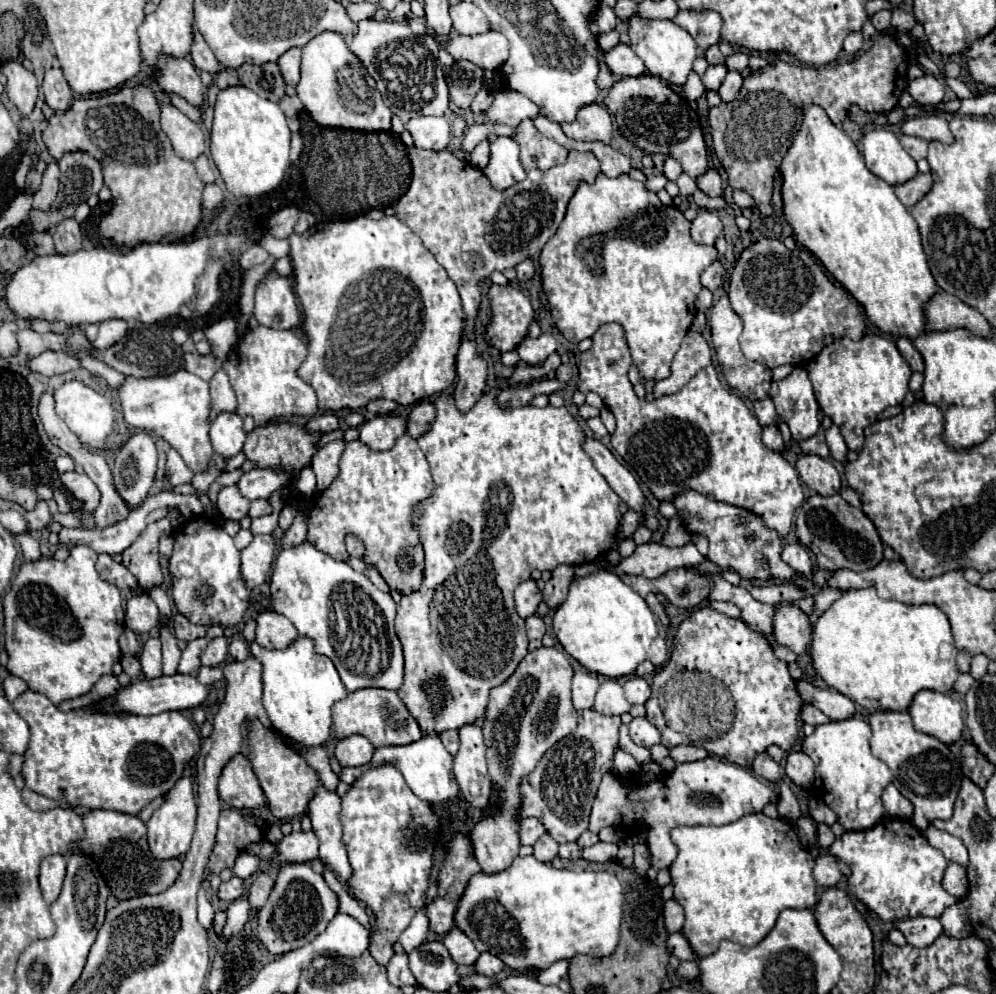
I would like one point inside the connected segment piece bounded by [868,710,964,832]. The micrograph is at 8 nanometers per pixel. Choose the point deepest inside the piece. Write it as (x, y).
(925, 771)

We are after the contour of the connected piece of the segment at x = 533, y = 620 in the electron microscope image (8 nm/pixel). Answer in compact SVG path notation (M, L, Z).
M530 616L526 618L526 630L528 630L528 638L530 640L542 640L546 628L544 628L544 622L540 616Z

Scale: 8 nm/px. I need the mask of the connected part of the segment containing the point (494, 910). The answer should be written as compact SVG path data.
M526 856L526 858L514 858L512 866L500 874L474 874L468 882L468 888L460 900L460 906L456 910L456 926L476 944L476 948L480 952L492 952L494 956L500 956L500 960L514 972L520 972L520 974L528 974L530 970L536 970L536 972L542 972L546 968L550 968L554 962L558 960L570 960L574 958L576 954L588 954L588 956L596 956L596 958L604 958L604 956L610 956L614 950L616 950L616 944L618 944L618 932L620 932L620 920L622 920L622 902L624 902L624 894L622 894L622 886L618 882L616 876L608 874L608 872L572 872L572 870L558 870L558 868L552 868L550 864L544 864L544 862L538 862L534 856Z

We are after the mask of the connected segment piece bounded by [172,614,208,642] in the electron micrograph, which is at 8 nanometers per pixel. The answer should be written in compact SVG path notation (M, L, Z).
M176 614L174 616L174 620L172 620L172 624L174 624L174 634L178 636L178 638L182 638L182 640L196 640L196 638L200 638L200 636L206 636L206 626L200 626L200 624L192 624L184 614Z

